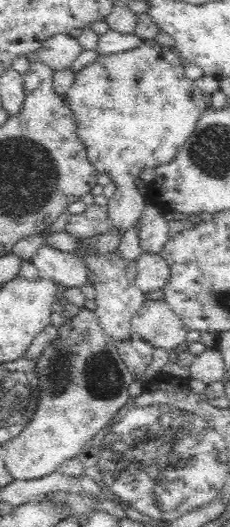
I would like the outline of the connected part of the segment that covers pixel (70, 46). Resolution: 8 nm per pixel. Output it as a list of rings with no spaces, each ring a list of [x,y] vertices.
[[[58,33],[41,44],[37,49],[37,57],[56,72],[69,69],[82,51],[82,46],[76,38],[69,33]]]

